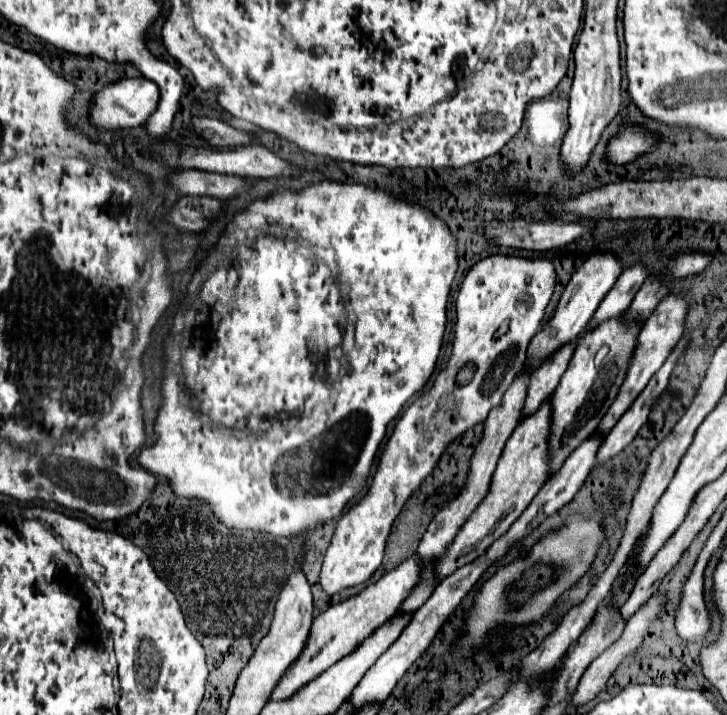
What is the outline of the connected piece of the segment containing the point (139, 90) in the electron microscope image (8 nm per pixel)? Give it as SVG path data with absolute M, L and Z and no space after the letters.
M122 78L118 82L112 82L104 86L90 102L90 114L88 120L100 130L122 130L122 128L134 128L142 126L148 116L158 106L158 86L146 78Z

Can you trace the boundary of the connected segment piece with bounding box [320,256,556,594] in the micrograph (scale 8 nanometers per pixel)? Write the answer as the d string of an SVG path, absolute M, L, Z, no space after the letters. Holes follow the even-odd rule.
M490 256L466 274L456 300L458 322L452 358L444 372L436 376L434 386L416 398L398 420L394 434L382 452L368 494L338 520L320 572L320 584L328 594L358 586L376 572L384 556L386 538L402 506L432 474L444 450L474 424L484 422L488 410L500 404L502 394L524 366L528 342L542 328L554 282L554 266L548 260L508 256ZM466 364L476 366L474 378L468 384L458 386L456 376Z

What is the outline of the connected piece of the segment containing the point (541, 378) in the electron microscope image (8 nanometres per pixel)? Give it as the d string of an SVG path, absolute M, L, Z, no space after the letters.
M566 344L554 356L544 360L542 366L530 376L530 388L526 392L526 404L522 408L522 418L530 416L530 412L538 412L540 404L552 396L554 388L558 386L562 374L568 368L572 354L574 354L574 344Z

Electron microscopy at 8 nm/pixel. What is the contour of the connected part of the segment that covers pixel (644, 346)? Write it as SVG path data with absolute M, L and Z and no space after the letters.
M666 296L658 308L654 310L654 316L650 316L646 320L646 324L640 328L638 340L636 340L636 348L632 352L630 358L630 368L626 372L626 380L622 382L622 388L618 390L618 396L614 400L614 404L608 408L606 416L602 418L600 426L596 428L598 436L606 436L610 432L610 428L616 424L616 420L632 406L632 402L638 398L638 394L646 388L646 384L650 382L650 378L662 368L662 364L666 362L666 358L670 356L672 348L678 344L678 340L682 338L682 330L684 330L684 314L688 308L688 298L678 298L678 296Z

